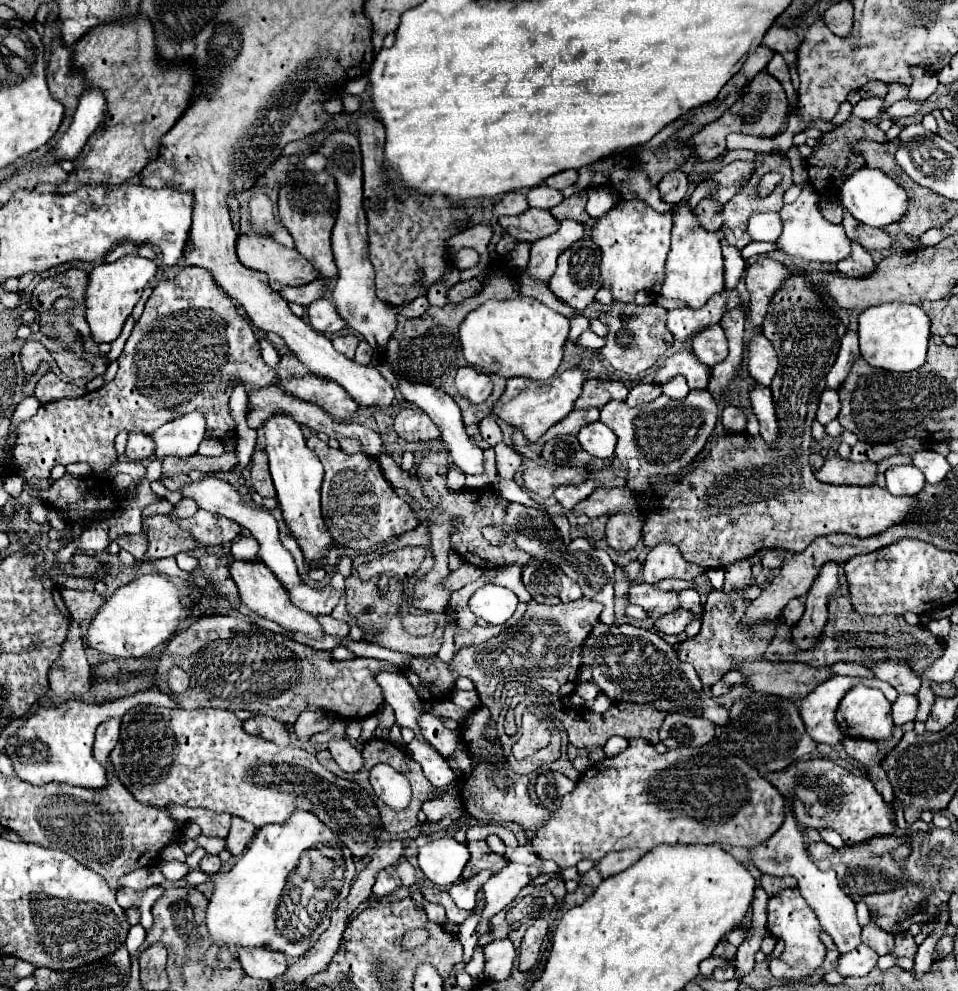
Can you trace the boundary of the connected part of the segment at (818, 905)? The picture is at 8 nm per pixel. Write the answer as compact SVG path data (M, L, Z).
M792 794L784 796L784 800L786 800L786 808L784 808L786 810L786 816L784 816L784 822L782 822L780 830L776 830L776 834L772 834L772 838L768 838L766 842L762 842L760 846L752 848L754 866L760 872L770 874L770 876L794 876L798 880L802 898L808 902L808 906L818 916L822 928L834 938L840 954L846 954L846 952L854 950L862 942L860 940L860 930L862 928L858 926L858 920L856 920L854 902L838 886L838 880L836 880L836 872L834 870L822 872L808 858L806 846L804 846L804 832L798 830L796 816L792 812Z

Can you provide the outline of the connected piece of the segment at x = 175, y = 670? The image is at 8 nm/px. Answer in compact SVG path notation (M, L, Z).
M172 666L168 670L168 686L174 694L182 694L188 688L188 674L184 674L178 666Z

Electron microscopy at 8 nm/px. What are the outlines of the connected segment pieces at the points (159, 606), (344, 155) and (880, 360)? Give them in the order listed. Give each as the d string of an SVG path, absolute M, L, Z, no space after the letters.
M150 572L120 586L90 622L86 642L102 654L116 658L138 658L152 652L156 646L172 638L178 624L188 616L182 604L182 590L166 574Z
M334 130L324 138L318 152L328 160L326 170L332 172L338 186L338 216L332 230L332 252L338 266L338 278L332 290L332 300L346 326L360 332L376 352L382 352L396 330L398 312L394 306L378 300L374 292L374 268L368 260L366 214L362 206L362 158L358 138L350 132Z
M898 302L880 304L866 308L860 314L858 336L860 336L860 354L870 366L890 372L912 372L926 362L930 320L926 312L916 304L898 304Z

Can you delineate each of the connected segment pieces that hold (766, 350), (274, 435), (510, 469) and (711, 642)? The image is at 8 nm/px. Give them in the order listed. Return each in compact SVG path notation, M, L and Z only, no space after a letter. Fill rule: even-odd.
M758 334L750 340L748 348L750 348L750 352L748 352L750 376L762 386L770 386L770 382L778 370L778 356L776 356L774 346L768 342L768 338Z
M272 414L272 418L264 422L262 430L266 442L264 450L270 460L270 474L276 486L278 504L284 514L284 520L290 532L296 536L308 564L312 560L318 562L326 554L326 548L332 546L332 538L320 514L320 484L322 484L324 468L318 462L316 454L306 446L300 426L294 422L294 418L288 418L288 414L276 414L276 416Z
M504 442L496 444L494 450L496 450L496 466L498 466L500 478L512 480L516 470L518 470L518 466L522 464L522 456L516 450L512 450L510 446L506 446Z
M744 558L736 564L726 566L724 572L726 572L726 578L724 578L722 590L712 590L706 598L700 634L696 638L688 638L678 648L680 660L690 662L700 676L704 674L700 680L708 686L716 684L730 670L732 660L748 660L748 658L758 660L758 658L762 658L762 654L766 652L766 646L770 644L770 640L774 636L774 626L776 626L776 622L760 621L753 625L753 631L758 631L758 634L748 634L748 630L744 630L740 624L740 616L742 616L744 608L748 606L748 602L742 602L738 592L734 592L734 590L736 590L736 586L742 588L742 586L748 586L754 582L750 558Z

